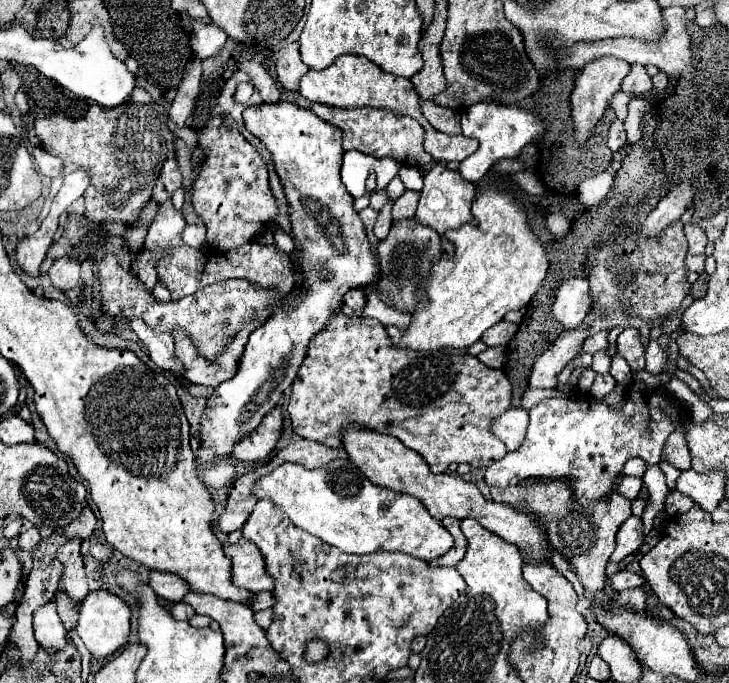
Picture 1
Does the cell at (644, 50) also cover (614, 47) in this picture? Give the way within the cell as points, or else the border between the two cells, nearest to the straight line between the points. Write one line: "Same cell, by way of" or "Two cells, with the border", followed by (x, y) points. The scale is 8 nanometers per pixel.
Same cell, by way of (628, 51)

